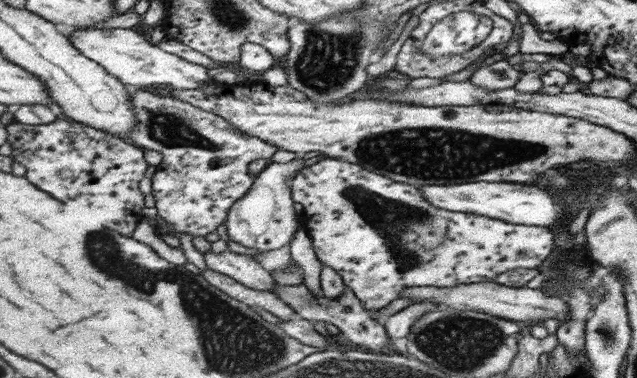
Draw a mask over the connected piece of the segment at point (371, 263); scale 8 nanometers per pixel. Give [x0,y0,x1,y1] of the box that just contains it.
[291,158,555,312]

